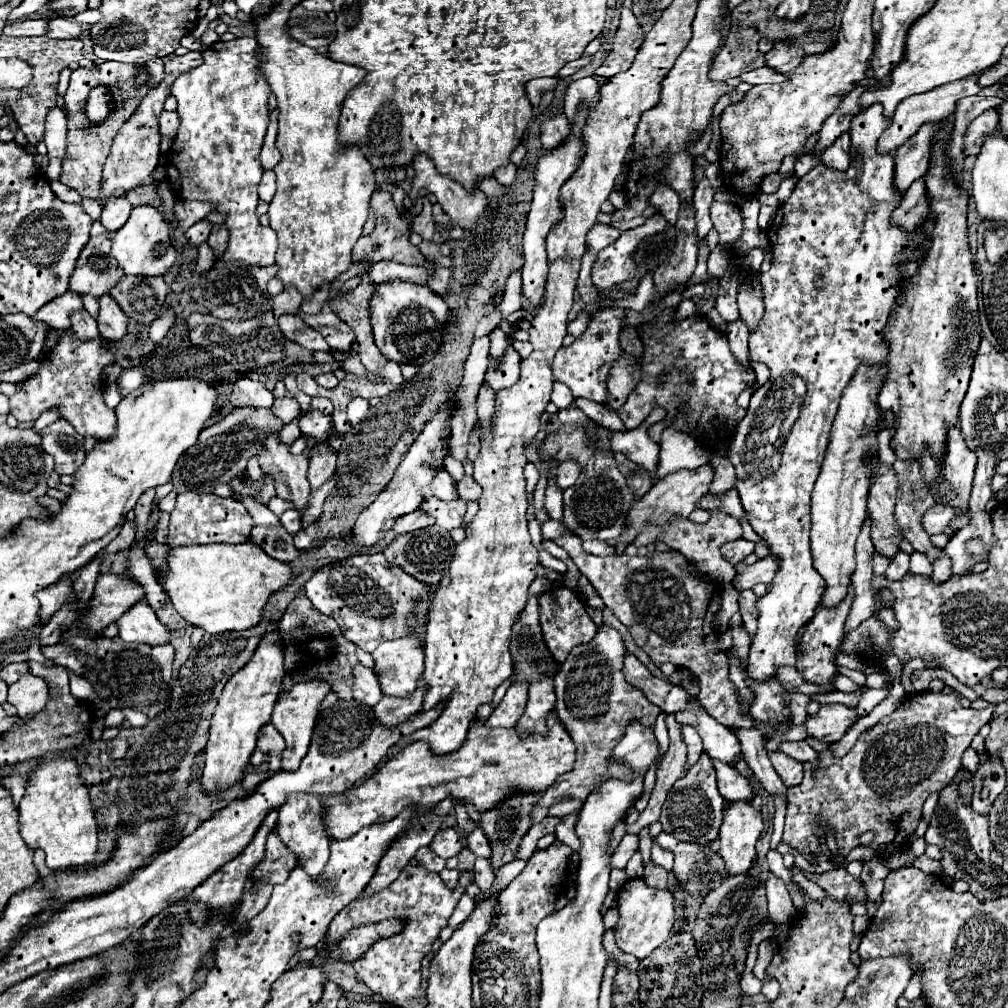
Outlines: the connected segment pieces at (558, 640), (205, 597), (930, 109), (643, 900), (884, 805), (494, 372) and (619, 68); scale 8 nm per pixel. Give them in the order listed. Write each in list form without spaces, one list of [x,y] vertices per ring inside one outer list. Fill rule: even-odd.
[[[557,586],[557,588],[541,594],[539,596],[539,606],[541,606],[541,618],[539,620],[541,620],[543,638],[545,638],[551,654],[557,662],[563,662],[577,644],[589,642],[597,632],[597,626],[589,618],[583,600],[567,586]]]
[[[211,544],[211,546],[177,546],[169,552],[169,568],[161,572],[163,588],[169,594],[173,608],[193,626],[201,626],[209,634],[243,632],[261,622],[261,612],[273,592],[287,586],[293,578],[293,568],[287,562],[267,556],[257,544]]]
[[[975,72],[975,76],[969,76],[969,78],[963,78],[963,80],[945,84],[945,86],[941,86],[941,88],[935,88],[935,90],[929,90],[929,92],[923,92],[923,94],[909,96],[905,102],[901,102],[901,104],[897,106],[891,126],[889,126],[889,128],[881,134],[881,138],[879,138],[877,150],[879,150],[879,152],[893,152],[893,150],[897,150],[907,138],[911,138],[913,132],[919,130],[919,126],[923,126],[923,124],[927,124],[927,122],[939,122],[939,120],[949,118],[949,116],[955,112],[955,104],[957,104],[961,98],[979,94],[979,90],[981,90],[981,86],[979,86],[979,76],[981,76],[981,74],[983,74],[983,72]]]
[[[631,878],[623,884],[623,888],[617,894],[617,906],[619,906],[619,922],[615,926],[615,938],[617,946],[633,954],[635,958],[647,958],[657,946],[661,946],[675,922],[673,914],[673,894],[669,890],[651,890],[645,886],[643,878]]]
[[[919,692],[919,694],[911,694],[905,702],[901,702],[901,706],[891,716],[885,716],[881,722],[861,732],[855,746],[843,758],[835,758],[833,744],[829,744],[827,750],[819,752],[817,764],[803,766],[801,784],[797,784],[797,788],[789,788],[787,792],[789,806],[787,806],[783,842],[803,854],[817,856],[823,854],[821,838],[825,838],[827,832],[833,830],[837,852],[829,852],[829,860],[835,860],[839,856],[845,856],[851,848],[855,848],[857,838],[863,832],[875,830],[877,838],[871,842],[871,848],[875,848],[877,854],[881,856],[891,854],[899,844],[903,846],[907,836],[917,828],[921,808],[927,796],[931,792],[939,792],[955,778],[955,774],[961,768],[961,754],[969,748],[979,728],[991,720],[993,710],[995,704],[987,706],[985,710],[973,710],[973,708],[963,708],[953,694],[945,696],[941,692],[939,694]],[[899,832],[901,832],[901,840],[895,840]]]
[[[495,328],[491,334],[489,370],[485,376],[485,380],[493,388],[493,392],[509,388],[517,382],[519,362],[521,362],[521,356],[511,348],[511,344],[505,338],[505,332]]]
[[[623,10],[621,12],[621,22],[619,22],[619,28],[617,28],[617,34],[615,34],[613,48],[607,54],[605,62],[595,70],[595,76],[613,78],[615,74],[629,70],[643,38],[645,38],[645,32],[643,32],[641,24],[637,24],[637,18],[633,16],[633,12]]]

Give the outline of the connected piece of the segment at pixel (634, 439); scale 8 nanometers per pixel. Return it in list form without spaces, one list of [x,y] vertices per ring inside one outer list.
[[[655,408],[648,418],[633,430],[611,430],[609,432],[609,446],[613,452],[623,452],[629,460],[637,462],[643,468],[649,468],[651,478],[657,468],[657,456],[659,456],[659,444],[653,442],[647,434],[647,429],[666,416],[664,408]]]

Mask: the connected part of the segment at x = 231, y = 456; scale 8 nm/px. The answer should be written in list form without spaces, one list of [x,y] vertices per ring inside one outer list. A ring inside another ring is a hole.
[[[257,408],[243,424],[237,424],[235,428],[215,438],[209,438],[203,444],[195,444],[193,448],[189,448],[189,452],[185,452],[185,456],[181,456],[181,460],[177,460],[177,468],[173,470],[173,478],[171,478],[175,492],[177,494],[183,494],[183,492],[209,494],[215,490],[215,486],[229,484],[233,476],[239,476],[245,472],[247,460],[251,456],[261,454],[267,434],[275,434],[281,428],[283,428],[283,422],[269,408]]]

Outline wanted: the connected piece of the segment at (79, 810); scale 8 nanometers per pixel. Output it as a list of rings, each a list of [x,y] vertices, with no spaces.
[[[55,758],[43,762],[29,778],[29,786],[19,804],[19,824],[25,844],[35,850],[41,848],[47,854],[47,866],[53,870],[75,870],[81,864],[93,864],[97,856],[97,824],[85,784],[77,776],[77,764],[73,758]]]

